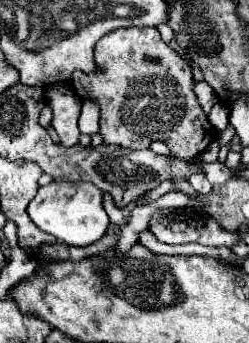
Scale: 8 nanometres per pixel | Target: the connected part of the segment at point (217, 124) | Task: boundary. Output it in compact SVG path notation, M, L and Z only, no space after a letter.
M215 103L209 113L209 121L217 131L225 131L229 125L229 109L223 103Z

